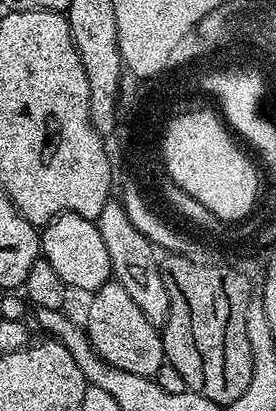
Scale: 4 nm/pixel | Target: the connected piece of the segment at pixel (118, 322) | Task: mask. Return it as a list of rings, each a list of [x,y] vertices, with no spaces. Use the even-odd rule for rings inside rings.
[[[108,282],[105,286],[101,286],[90,297],[90,300],[91,305],[87,308],[85,327],[87,329],[87,337],[91,339],[91,344],[97,350],[97,354],[101,354],[101,358],[105,362],[109,362],[121,370],[129,370],[129,374],[141,374],[142,376],[155,378],[165,363],[163,337],[156,324],[142,313],[140,306],[133,302],[128,291],[119,283]]]

